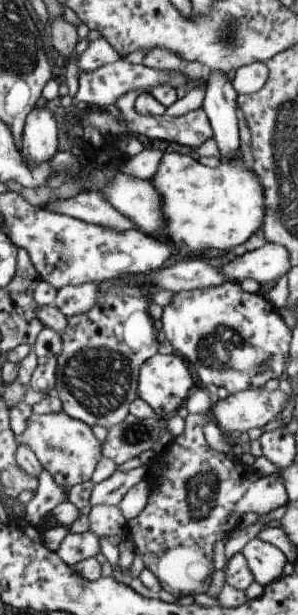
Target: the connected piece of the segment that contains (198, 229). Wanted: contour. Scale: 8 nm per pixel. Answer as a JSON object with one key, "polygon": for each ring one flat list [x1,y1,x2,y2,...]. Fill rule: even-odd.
{"polygon":[[163,153,158,162,156,173,148,180,161,197,162,228,168,242,177,248,187,248,190,254,197,250,234,250,253,234,264,219,264,194,256,175,235,162,221,163,211,168,188,155]]}

